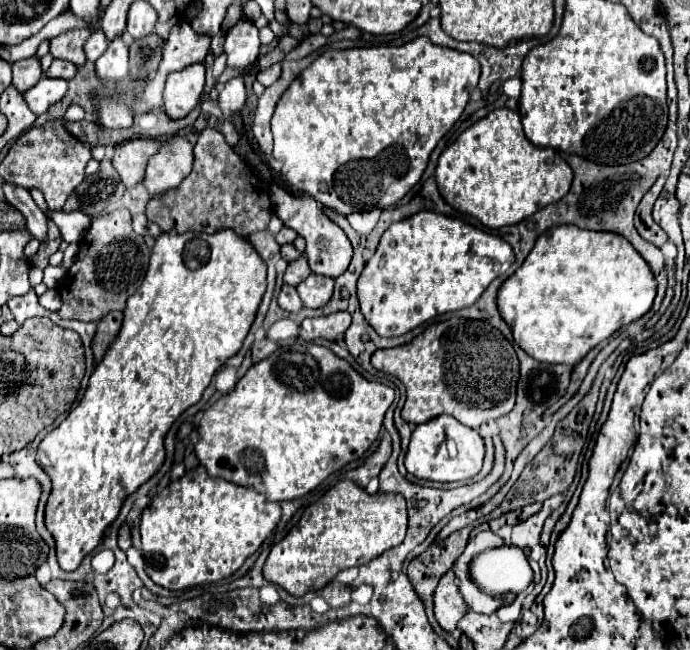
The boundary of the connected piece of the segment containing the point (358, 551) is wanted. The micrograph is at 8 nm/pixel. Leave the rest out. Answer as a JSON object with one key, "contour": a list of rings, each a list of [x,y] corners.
{"contour":[[[344,479],[316,503],[308,505],[300,521],[272,547],[264,563],[264,579],[294,597],[302,597],[308,591],[320,591],[340,571],[366,565],[384,551],[400,545],[406,535],[406,523],[406,499],[402,495],[370,495],[354,481]]]}

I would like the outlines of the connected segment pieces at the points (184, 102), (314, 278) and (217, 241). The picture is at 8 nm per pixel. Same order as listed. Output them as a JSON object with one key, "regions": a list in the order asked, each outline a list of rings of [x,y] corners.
{"regions":[[[[194,63],[182,71],[170,73],[164,87],[164,111],[172,119],[186,117],[204,93],[204,63]]],[[[312,273],[296,289],[300,293],[300,299],[302,299],[304,307],[318,309],[318,307],[322,307],[322,305],[326,305],[330,301],[332,289],[334,289],[334,279]]],[[[224,229],[224,231],[218,231],[214,235],[206,235],[206,233],[176,233],[176,231],[168,231],[168,233],[162,233],[158,239],[156,239],[156,245],[152,249],[152,257],[150,257],[150,267],[146,271],[146,277],[144,277],[144,283],[142,287],[138,289],[138,293],[134,293],[128,303],[126,303],[126,309],[124,309],[124,323],[122,323],[122,329],[118,333],[118,337],[114,339],[114,343],[110,345],[110,349],[106,351],[104,359],[98,363],[98,367],[94,369],[92,377],[90,377],[90,383],[88,383],[88,389],[84,393],[84,399],[80,401],[80,405],[76,409],[72,409],[66,419],[58,425],[58,429],[54,429],[52,433],[48,433],[40,447],[38,447],[38,455],[36,455],[36,461],[38,465],[48,473],[50,481],[52,481],[52,491],[50,491],[50,497],[48,497],[48,503],[46,503],[46,529],[52,533],[54,541],[56,541],[56,559],[58,559],[58,565],[64,569],[64,571],[76,571],[78,565],[82,563],[82,559],[94,551],[102,537],[104,537],[104,531],[106,527],[118,517],[118,511],[124,503],[124,499],[128,495],[132,495],[140,485],[144,485],[148,479],[152,479],[158,469],[162,467],[164,459],[166,459],[166,449],[164,449],[164,437],[168,433],[168,429],[172,427],[172,423],[192,405],[196,405],[204,393],[204,389],[210,385],[214,373],[230,359],[234,357],[248,331],[250,331],[250,325],[256,317],[256,311],[258,311],[258,305],[262,301],[262,295],[266,291],[266,263],[260,259],[260,255],[254,251],[254,247],[234,235],[234,231],[230,229]]]]}

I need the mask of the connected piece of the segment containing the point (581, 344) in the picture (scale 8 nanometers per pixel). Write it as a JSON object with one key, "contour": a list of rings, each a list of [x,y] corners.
{"contour":[[[558,225],[536,239],[522,267],[498,291],[498,309],[510,325],[516,343],[542,363],[580,363],[590,349],[608,339],[622,325],[640,319],[654,303],[656,279],[642,255],[618,233],[600,233],[576,225]]]}

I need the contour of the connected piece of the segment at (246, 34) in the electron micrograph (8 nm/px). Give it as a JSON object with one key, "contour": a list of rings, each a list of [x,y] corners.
{"contour":[[[250,19],[238,21],[226,35],[226,45],[224,53],[228,57],[228,67],[244,71],[252,67],[258,59],[258,49],[260,49],[260,39],[258,39],[258,29]]]}

